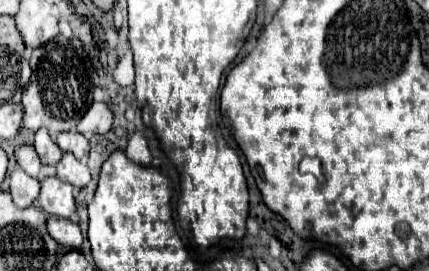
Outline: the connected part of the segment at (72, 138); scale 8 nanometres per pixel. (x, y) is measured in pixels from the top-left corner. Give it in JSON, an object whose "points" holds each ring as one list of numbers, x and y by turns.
{"points":[[65,131,65,133,59,133,57,137,57,143,63,151,69,151,73,153,77,159,85,159,89,155,89,141,77,133,77,131]]}

